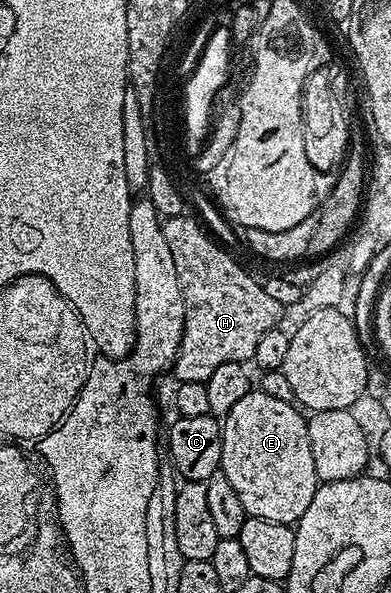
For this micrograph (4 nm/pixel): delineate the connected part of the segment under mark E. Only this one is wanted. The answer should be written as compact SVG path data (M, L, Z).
M259 388L250 389L249 394L243 396L243 400L239 400L239 404L235 404L235 408L231 408L231 412L224 415L223 421L221 422L221 464L219 470L220 473L227 476L227 480L231 480L231 488L235 488L235 493L239 495L239 500L243 504L243 508L248 517L262 518L263 520L278 522L284 526L293 526L303 516L303 512L307 512L307 507L310 506L311 500L315 496L319 485L315 472L314 457L311 456L311 443L308 439L306 415L293 402L275 400L275 396L267 396Z

